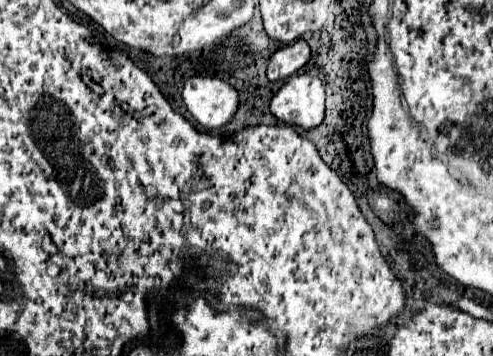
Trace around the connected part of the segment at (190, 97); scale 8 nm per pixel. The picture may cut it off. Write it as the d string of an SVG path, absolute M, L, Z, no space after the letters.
M189 77L181 95L187 111L205 129L223 127L235 115L239 103L235 87L219 77Z

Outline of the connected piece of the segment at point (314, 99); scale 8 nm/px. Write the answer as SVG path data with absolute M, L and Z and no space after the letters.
M297 73L271 99L271 113L287 125L313 129L323 121L325 87L319 77Z

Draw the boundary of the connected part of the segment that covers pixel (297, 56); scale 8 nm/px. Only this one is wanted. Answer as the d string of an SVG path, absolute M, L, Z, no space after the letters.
M297 39L291 45L279 47L269 59L267 79L269 81L287 79L289 75L297 73L309 61L309 55L311 55L311 51L309 51L309 45L305 39Z

